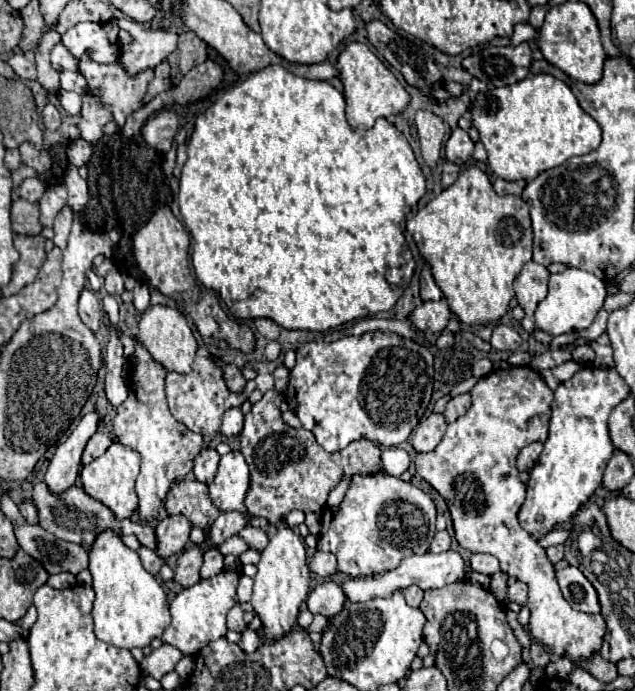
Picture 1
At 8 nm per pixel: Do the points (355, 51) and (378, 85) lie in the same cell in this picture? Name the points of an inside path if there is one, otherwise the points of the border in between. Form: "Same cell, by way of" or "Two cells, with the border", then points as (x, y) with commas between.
Same cell, by way of (368, 68)

